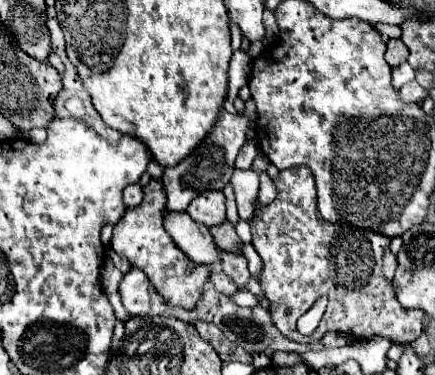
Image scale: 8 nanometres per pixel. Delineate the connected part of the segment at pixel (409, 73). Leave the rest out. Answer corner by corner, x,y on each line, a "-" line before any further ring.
407,62
399,64
397,68
393,68
393,86
395,88
401,88
403,84
407,84
411,80
415,80
415,70

